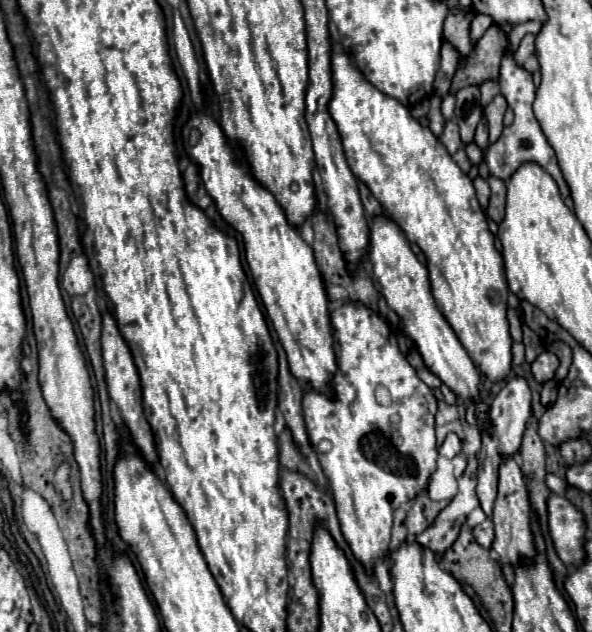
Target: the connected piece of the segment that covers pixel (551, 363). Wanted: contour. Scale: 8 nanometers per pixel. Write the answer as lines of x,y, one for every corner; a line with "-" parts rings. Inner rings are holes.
542,352
534,362
532,362
532,374
538,384
544,384
554,378
554,372
558,368
558,358
552,352

